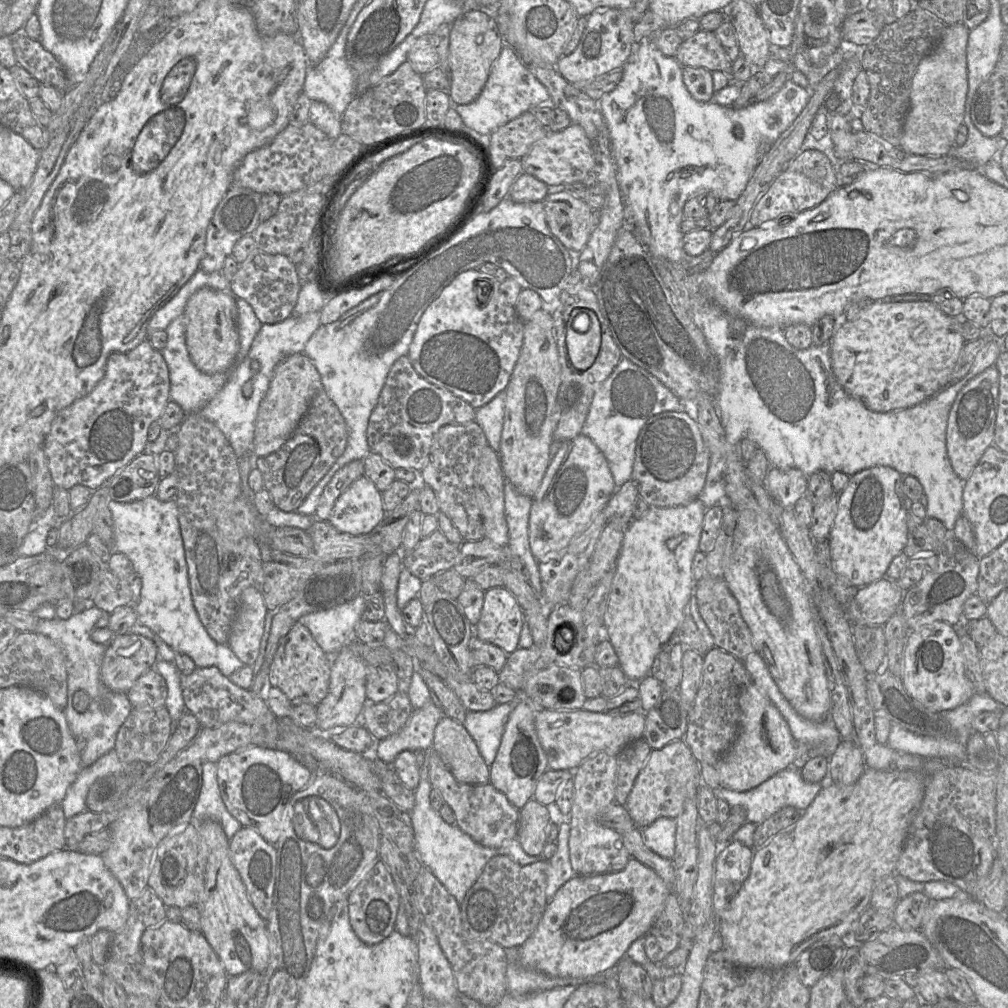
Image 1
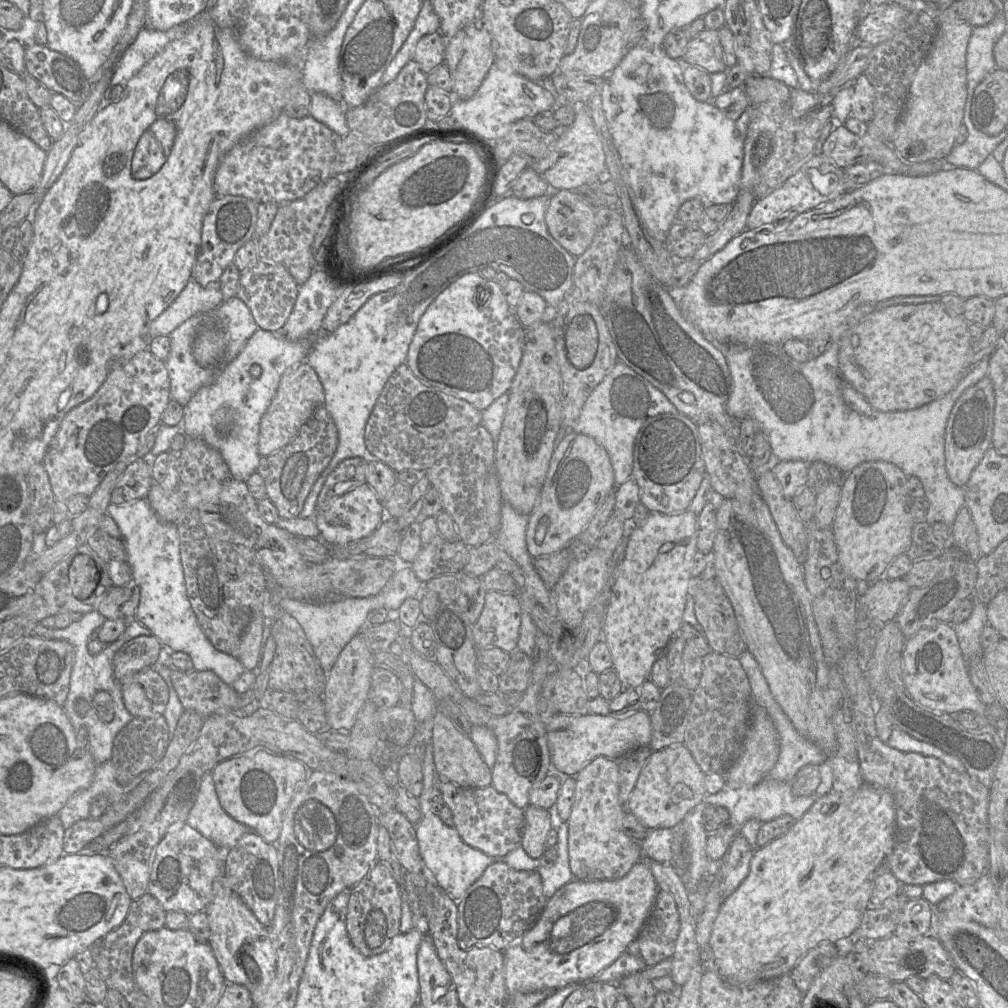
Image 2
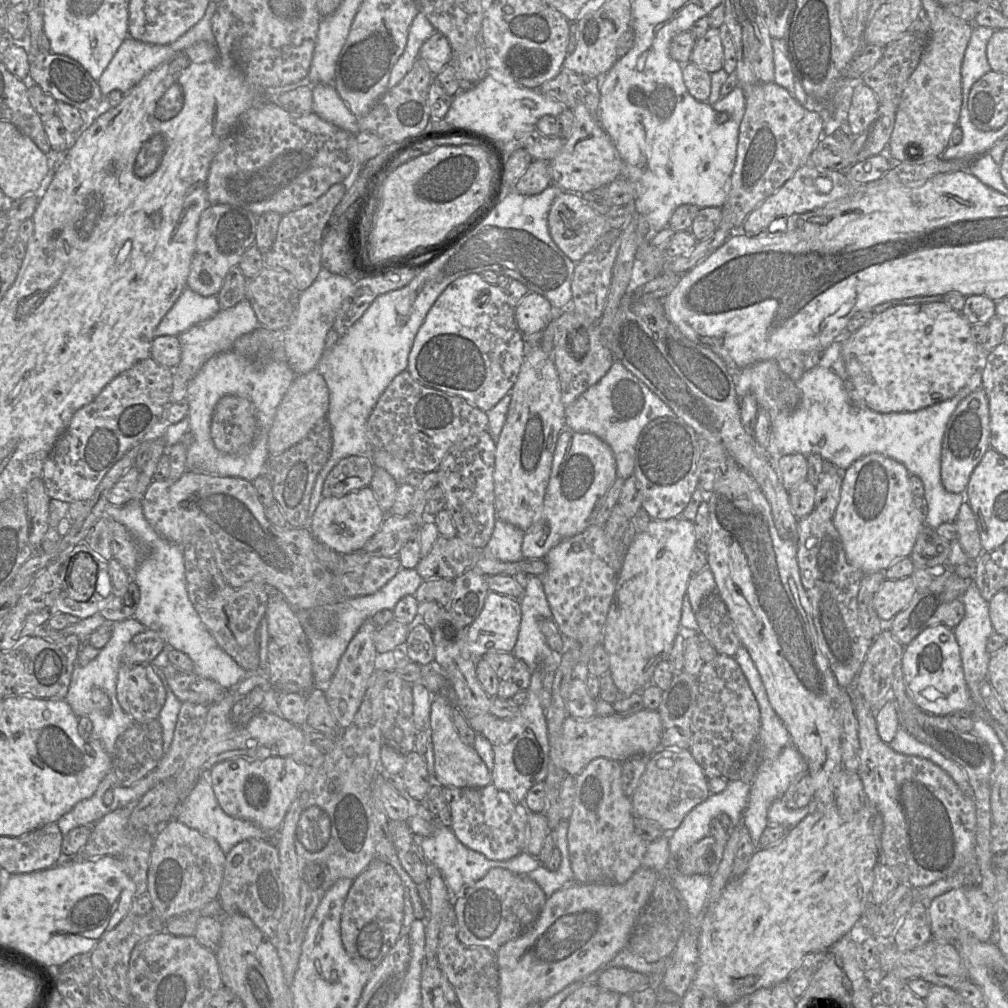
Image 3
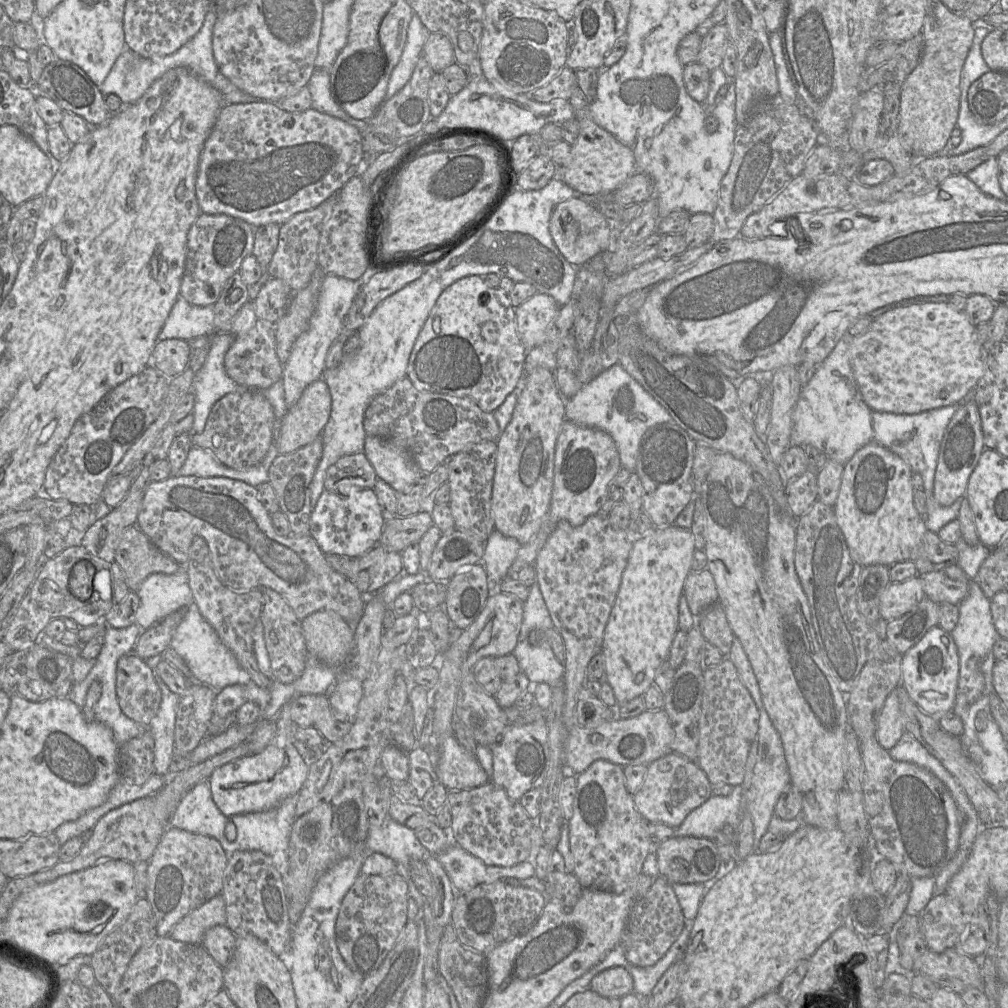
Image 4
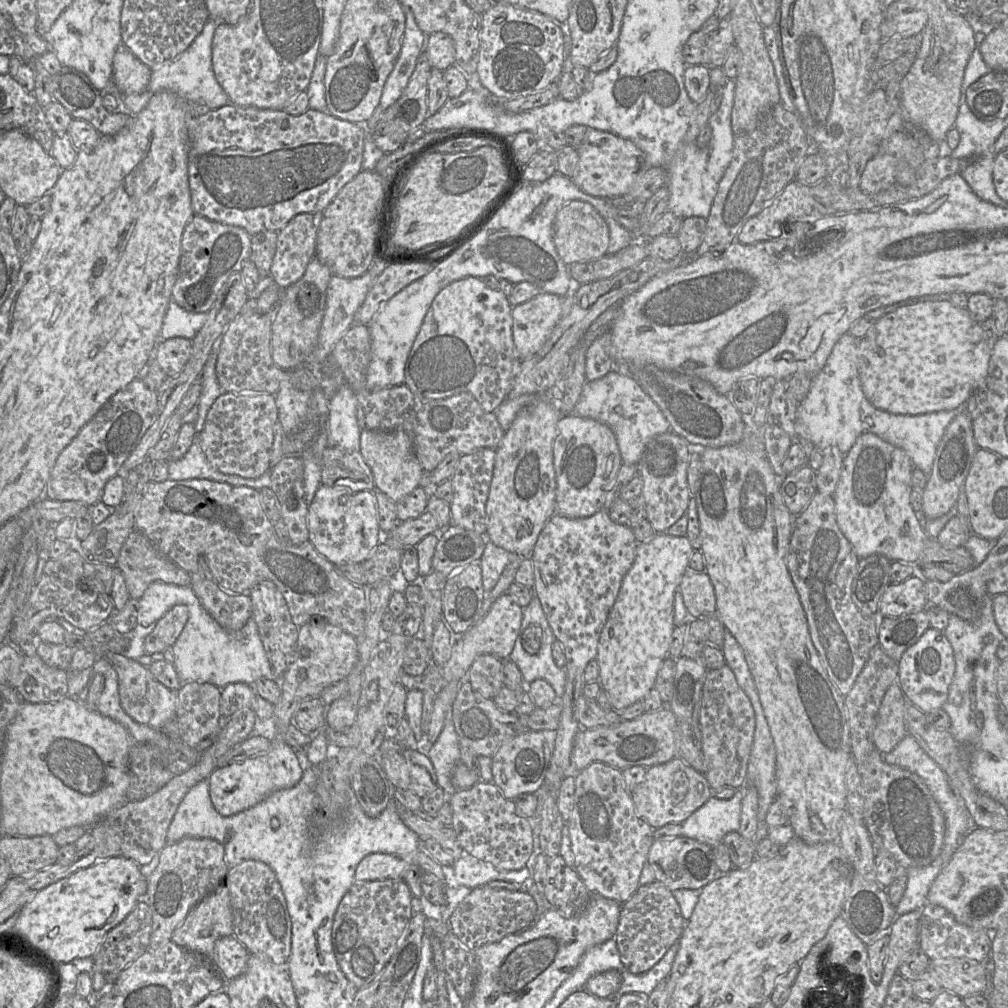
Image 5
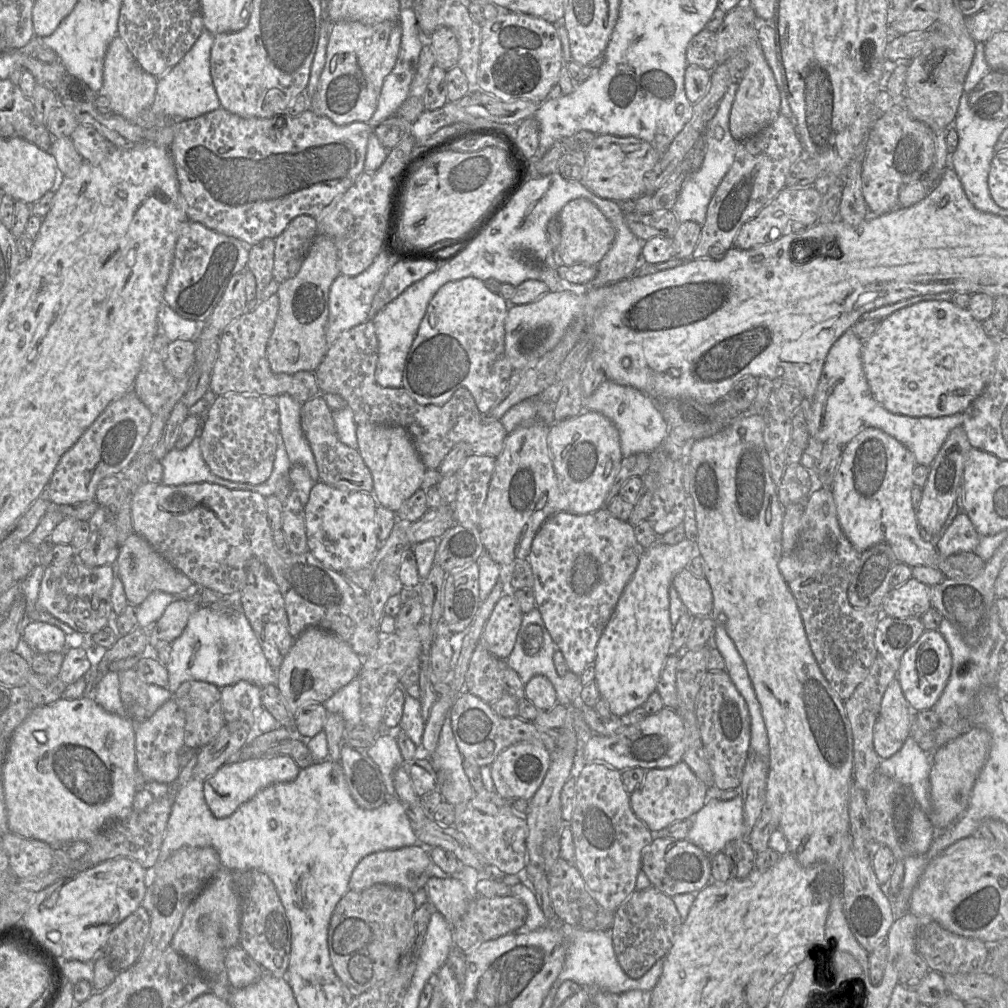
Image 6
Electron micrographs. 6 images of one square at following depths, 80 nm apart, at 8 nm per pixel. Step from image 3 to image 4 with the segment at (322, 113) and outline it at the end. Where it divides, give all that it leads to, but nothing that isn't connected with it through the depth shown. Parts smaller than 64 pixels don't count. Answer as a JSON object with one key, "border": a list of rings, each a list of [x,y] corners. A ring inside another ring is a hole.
{"border":[[[315,69],[307,88],[312,98],[312,109],[339,118],[357,127],[361,134],[367,129],[368,121],[352,118],[334,100],[330,91],[330,75],[328,70]]]}

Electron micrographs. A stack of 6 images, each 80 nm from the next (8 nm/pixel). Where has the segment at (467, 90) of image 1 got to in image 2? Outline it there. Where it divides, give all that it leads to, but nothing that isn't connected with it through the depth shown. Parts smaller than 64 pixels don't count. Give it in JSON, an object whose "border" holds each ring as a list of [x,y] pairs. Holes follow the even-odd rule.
{"border":[[[479,19],[460,30],[452,38],[446,39],[445,64],[448,66],[452,79],[452,93],[456,100],[467,100],[475,95],[496,57],[493,41],[488,30]]]}

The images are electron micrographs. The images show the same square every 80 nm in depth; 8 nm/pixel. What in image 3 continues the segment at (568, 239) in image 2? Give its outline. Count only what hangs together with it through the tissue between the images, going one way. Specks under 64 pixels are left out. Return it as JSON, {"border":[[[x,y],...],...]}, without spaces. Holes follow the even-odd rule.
{"border":[[[562,192],[555,198],[548,213],[548,228],[555,244],[574,263],[589,253],[599,239],[611,229],[605,216],[597,213],[581,195],[572,192]]]}

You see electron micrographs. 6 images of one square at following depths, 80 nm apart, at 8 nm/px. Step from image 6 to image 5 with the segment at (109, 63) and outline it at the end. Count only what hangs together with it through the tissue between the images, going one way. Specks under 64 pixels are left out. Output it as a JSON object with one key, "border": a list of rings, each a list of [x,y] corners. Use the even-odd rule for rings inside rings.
{"border":[[[123,43],[113,57],[112,83],[121,94],[131,95],[145,91],[151,69],[143,64]]]}

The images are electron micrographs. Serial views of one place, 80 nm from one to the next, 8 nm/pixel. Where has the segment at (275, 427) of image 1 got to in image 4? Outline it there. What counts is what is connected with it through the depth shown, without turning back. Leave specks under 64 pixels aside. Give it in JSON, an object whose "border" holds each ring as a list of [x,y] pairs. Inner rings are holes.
{"border":[[[323,379],[309,384],[282,418],[279,454],[292,453],[321,436],[331,413],[331,394]]]}

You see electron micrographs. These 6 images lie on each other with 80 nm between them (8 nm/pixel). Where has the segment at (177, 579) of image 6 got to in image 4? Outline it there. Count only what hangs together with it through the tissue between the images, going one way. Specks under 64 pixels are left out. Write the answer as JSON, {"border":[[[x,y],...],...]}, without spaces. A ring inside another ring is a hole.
{"border":[[[135,525],[126,528],[115,552],[130,591],[138,591],[143,581],[151,574],[174,574],[180,565],[160,551]]]}

